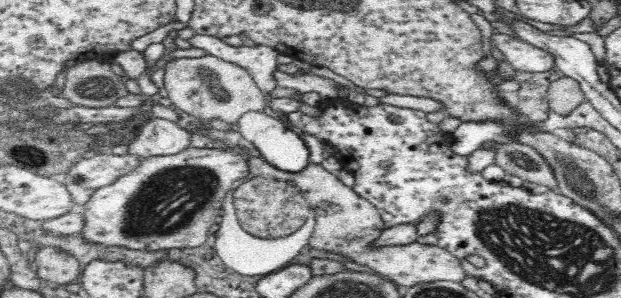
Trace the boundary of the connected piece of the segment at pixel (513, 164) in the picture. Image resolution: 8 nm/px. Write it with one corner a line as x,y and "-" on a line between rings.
487,141
480,149
496,149
494,164
501,167
507,174
517,176
523,182
531,182
557,191
558,184
549,163
533,147
517,143
500,143

